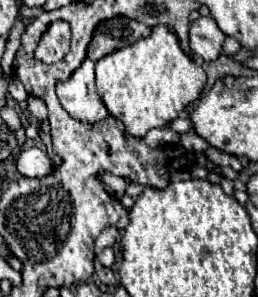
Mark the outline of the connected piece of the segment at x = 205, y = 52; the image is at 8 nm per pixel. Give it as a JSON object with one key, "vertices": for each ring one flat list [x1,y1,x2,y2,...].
{"vertices":[[200,16,190,26,190,50,202,62,212,62,220,56,224,34,212,16]]}

